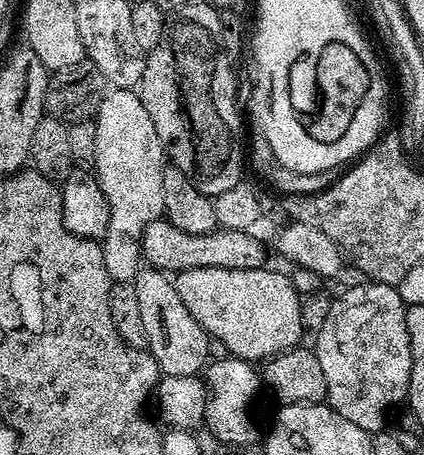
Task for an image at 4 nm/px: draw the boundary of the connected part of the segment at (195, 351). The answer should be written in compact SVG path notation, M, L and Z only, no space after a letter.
M145 265L131 282L139 300L139 314L143 316L143 333L147 333L145 347L155 357L162 375L201 375L210 362L209 334L183 305L173 279L166 272Z

